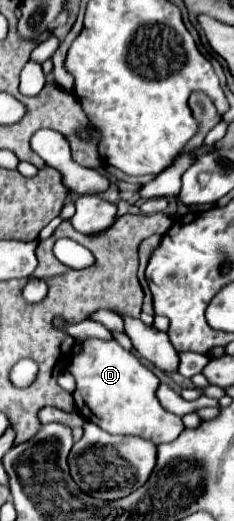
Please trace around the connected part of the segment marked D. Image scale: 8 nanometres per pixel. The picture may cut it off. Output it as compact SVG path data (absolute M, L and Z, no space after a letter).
M85 340L83 352L69 362L67 370L75 376L79 388L73 392L77 412L109 434L129 434L153 444L163 444L175 440L185 428L179 416L173 416L159 404L155 394L159 378L115 340Z

